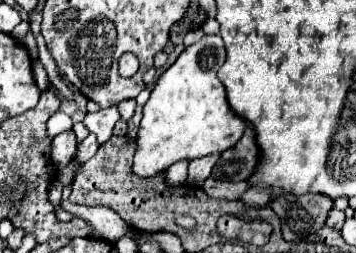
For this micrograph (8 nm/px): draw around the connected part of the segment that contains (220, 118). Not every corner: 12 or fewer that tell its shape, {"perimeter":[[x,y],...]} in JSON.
{"perimeter":[[220,35],[156,81],[134,173],[234,147],[246,119],[216,73]]}

